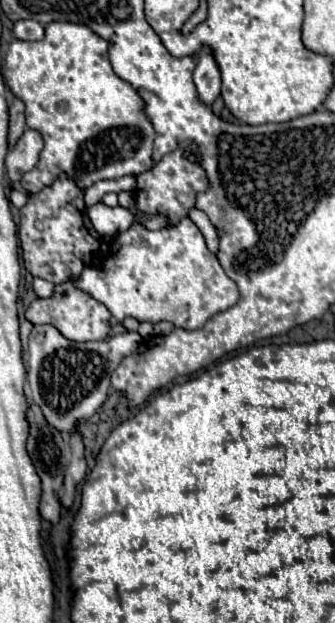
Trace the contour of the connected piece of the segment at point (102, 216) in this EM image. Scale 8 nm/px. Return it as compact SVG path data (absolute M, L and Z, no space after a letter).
M102 202L88 208L88 216L102 236L116 236L128 230L134 224L134 214L130 210L124 210L122 206L110 208Z

